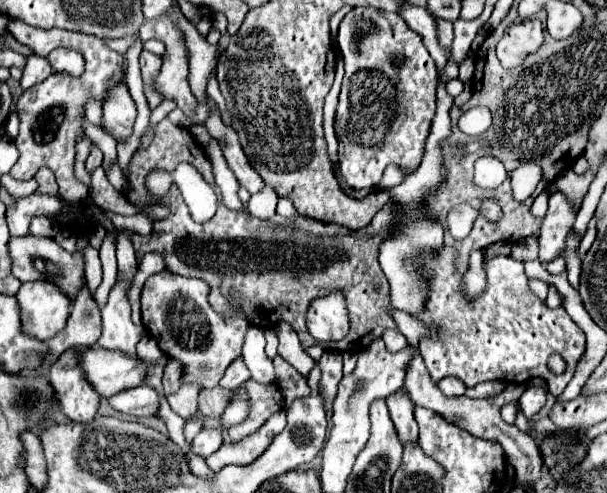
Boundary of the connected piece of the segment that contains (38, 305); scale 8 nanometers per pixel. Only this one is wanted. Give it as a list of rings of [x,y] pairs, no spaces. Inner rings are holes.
[[[27,281],[17,291],[23,331],[47,341],[57,335],[71,313],[71,299],[47,281]]]

